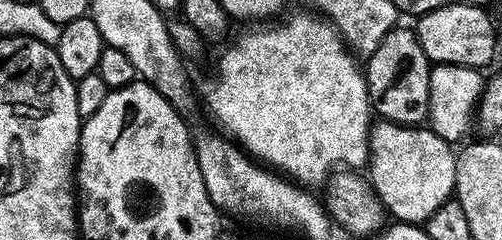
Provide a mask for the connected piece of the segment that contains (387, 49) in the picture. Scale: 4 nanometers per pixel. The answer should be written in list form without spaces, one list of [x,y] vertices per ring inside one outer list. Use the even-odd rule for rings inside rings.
[[[415,30],[391,31],[380,42],[376,52],[366,59],[368,96],[372,102],[373,112],[385,123],[393,123],[399,127],[423,128],[429,122],[433,68],[433,64],[428,62],[426,53],[418,41]]]

